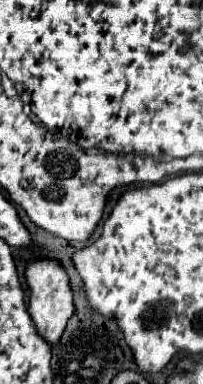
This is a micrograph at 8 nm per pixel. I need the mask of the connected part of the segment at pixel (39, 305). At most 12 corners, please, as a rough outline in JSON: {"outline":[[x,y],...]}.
{"outline":[[58,261],[28,263],[28,313],[56,345],[74,313]]}

